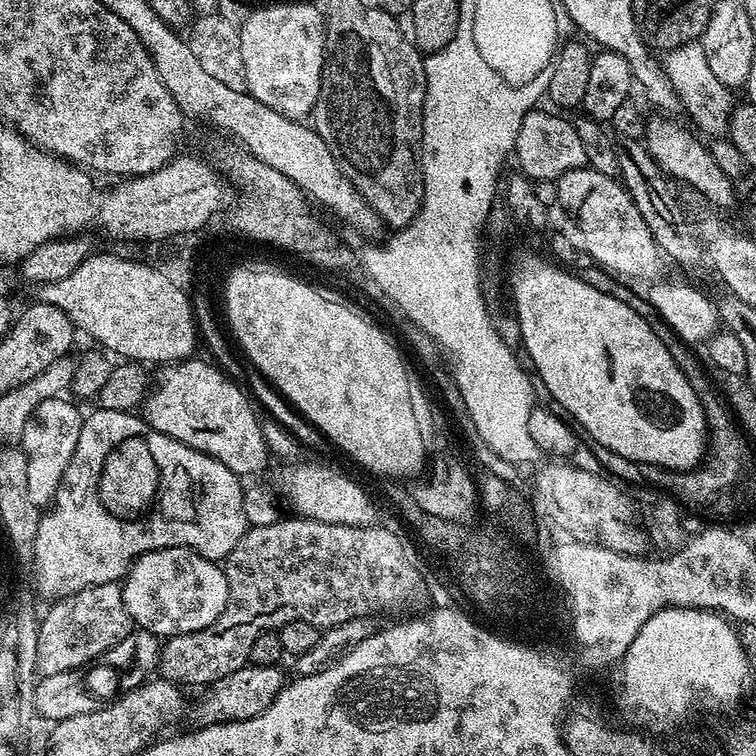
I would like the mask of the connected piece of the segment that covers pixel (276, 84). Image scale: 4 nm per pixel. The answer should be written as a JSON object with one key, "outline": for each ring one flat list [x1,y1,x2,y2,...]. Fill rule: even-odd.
{"outline":[[268,4,265,8,252,8,248,13,246,22,244,23,244,44,238,48,238,57,245,61,248,66,248,78,251,81,251,89,248,93,254,98,258,98,258,102,266,102,266,106,270,106,270,110,278,110,278,114,282,114,291,120,303,121,305,118,311,117,312,107,318,102,318,90,320,89,322,66,324,65,325,23,326,17,317,5,315,8,312,4]]}

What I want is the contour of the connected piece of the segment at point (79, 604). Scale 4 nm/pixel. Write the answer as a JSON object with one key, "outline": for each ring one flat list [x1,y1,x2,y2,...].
{"outline":[[119,583,95,584,69,596,61,596,53,604,56,605,48,613,43,613,40,630,37,634,36,667,42,676,83,669,99,659,111,647,118,646,118,642,122,642,122,638,126,638,134,631,132,618,124,605,124,589]]}

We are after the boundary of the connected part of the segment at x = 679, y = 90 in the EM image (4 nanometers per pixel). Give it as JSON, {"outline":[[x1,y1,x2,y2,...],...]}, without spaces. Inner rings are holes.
{"outline":[[700,42,683,44,671,49,663,57,662,65,667,72,670,82,680,99,681,109,705,132,708,136,728,136,728,123,732,121,733,89,718,80,718,77,710,70,706,62,705,51]]}

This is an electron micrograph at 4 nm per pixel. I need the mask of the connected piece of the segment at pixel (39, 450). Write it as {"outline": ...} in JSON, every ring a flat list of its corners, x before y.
{"outline":[[51,396,49,400,38,405,18,438,19,447,25,454,29,498,39,506,51,505,60,485,60,478,74,454,74,446,78,446,82,412,71,404,71,399,64,399]]}

